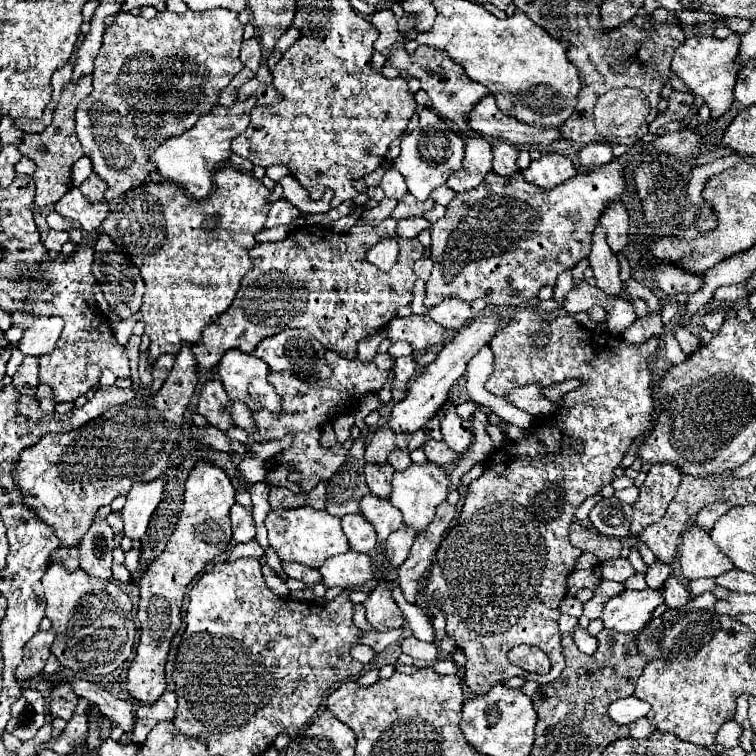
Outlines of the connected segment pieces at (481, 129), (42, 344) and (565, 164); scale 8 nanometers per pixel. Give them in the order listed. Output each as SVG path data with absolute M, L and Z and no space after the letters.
M484 96L468 114L468 128L482 136L492 136L506 140L514 146L520 144L552 144L560 138L560 130L532 128L528 124L520 124L510 116L504 116L492 96Z
M24 312L12 314L14 324L24 324L24 338L20 340L20 350L26 356L44 356L50 354L60 338L64 320L60 316L32 316Z
M546 154L538 160L532 160L528 170L524 170L522 174L524 174L526 182L530 182L538 188L550 190L550 188L562 184L564 180L576 176L576 168L570 162L570 158L566 158L562 154Z

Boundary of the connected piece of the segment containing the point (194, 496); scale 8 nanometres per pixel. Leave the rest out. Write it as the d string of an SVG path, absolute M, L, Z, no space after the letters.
M198 462L190 470L180 496L176 496L176 484L166 482L162 502L152 514L148 532L142 538L144 542L140 542L140 549L134 546L126 552L124 566L128 572L134 576L142 574L138 578L140 642L126 674L126 686L130 696L142 704L154 704L166 690L164 666L168 658L168 644L180 628L180 608L186 586L208 562L226 552L232 540L228 512L236 502L234 494L230 478L222 468L210 462Z

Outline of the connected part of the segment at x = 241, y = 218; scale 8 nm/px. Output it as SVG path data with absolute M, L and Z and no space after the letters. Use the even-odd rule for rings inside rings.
M220 168L216 172L216 190L210 198L196 200L184 194L174 182L144 182L138 188L128 190L114 210L100 224L100 234L108 234L112 242L126 252L138 266L146 284L142 320L146 322L146 334L150 336L150 362L160 354L178 354L182 342L196 344L202 336L202 328L212 324L232 304L242 276L252 268L248 250L256 246L254 234L264 228L268 216L270 190L262 180L236 168Z

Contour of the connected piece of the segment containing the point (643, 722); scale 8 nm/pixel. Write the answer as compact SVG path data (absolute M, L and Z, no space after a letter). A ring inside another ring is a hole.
M640 718L636 724L630 724L630 736L632 738L648 738L656 728L650 724L648 718Z

